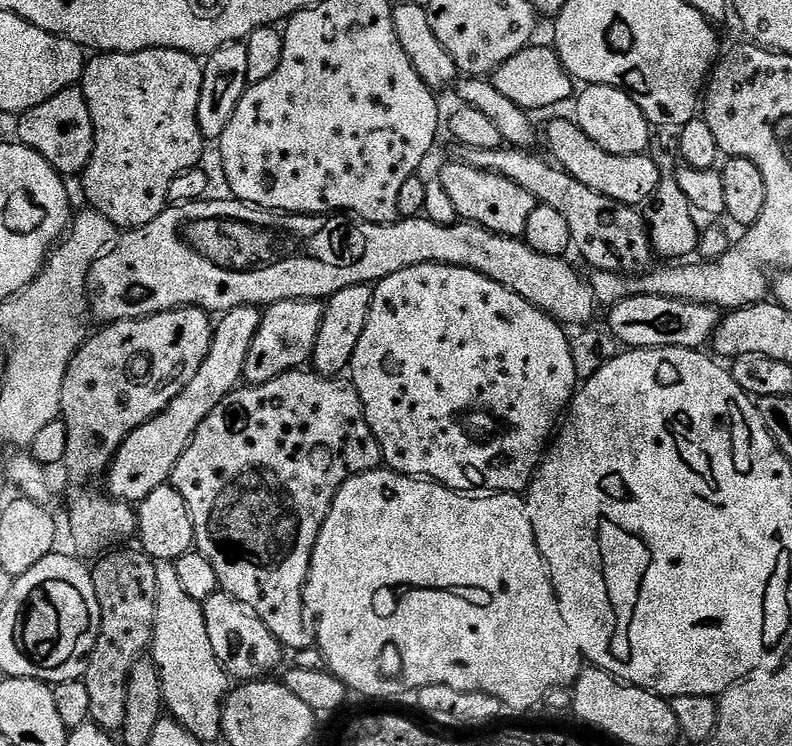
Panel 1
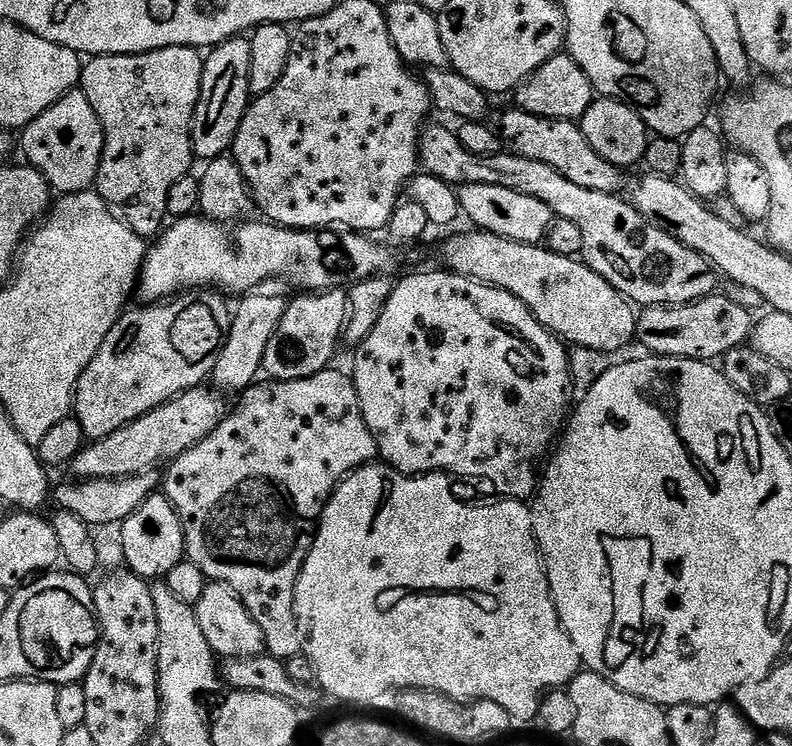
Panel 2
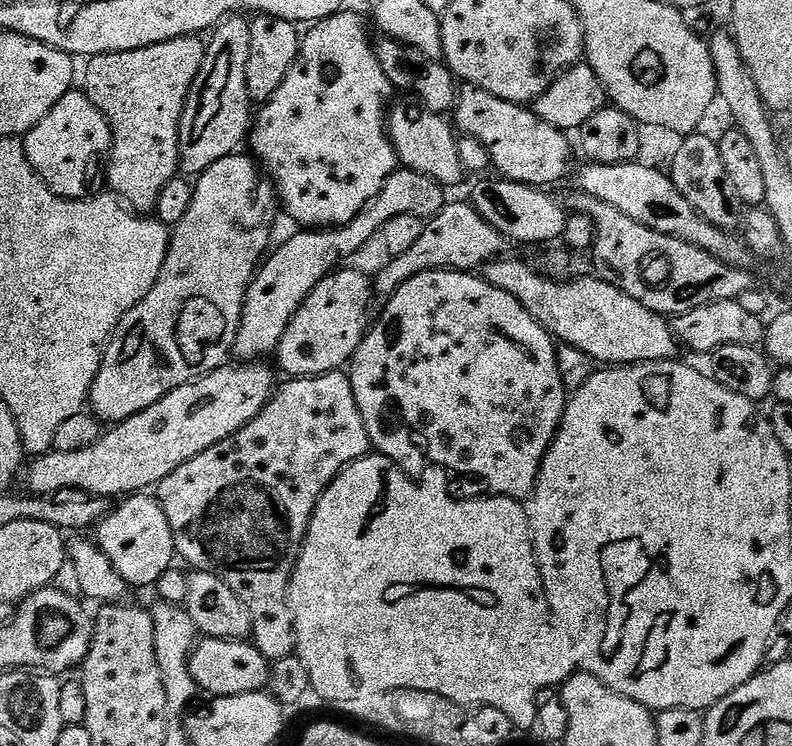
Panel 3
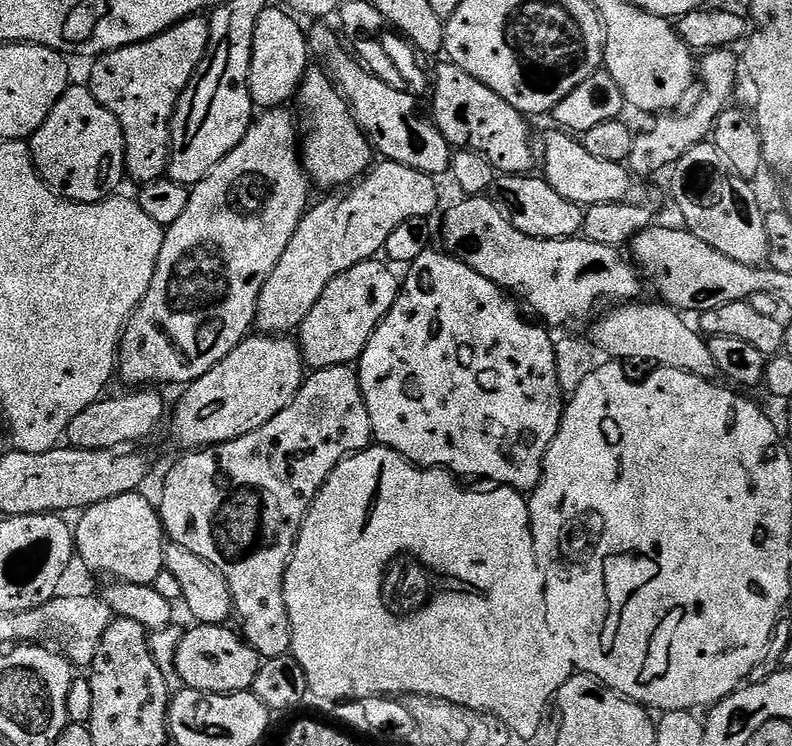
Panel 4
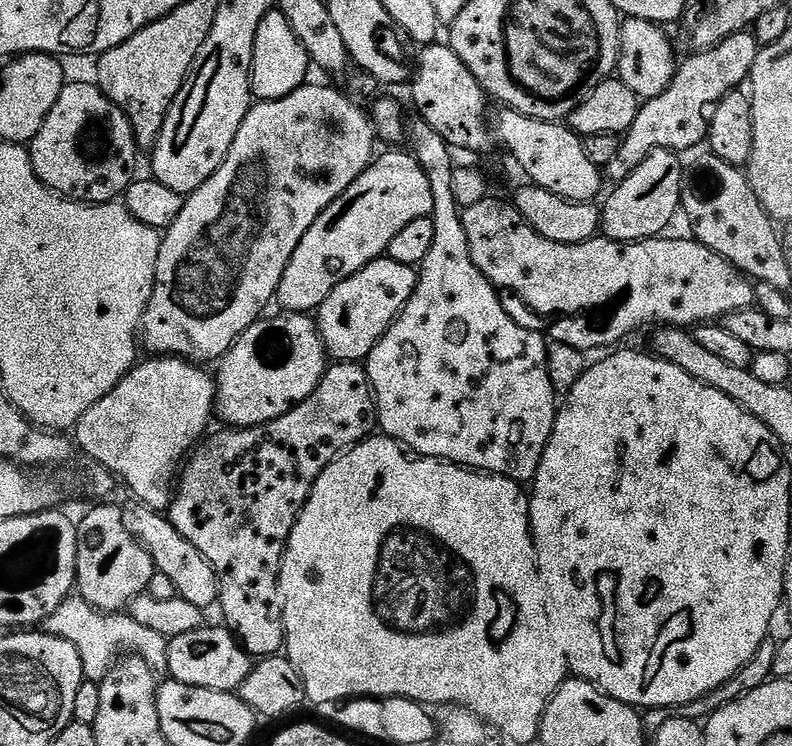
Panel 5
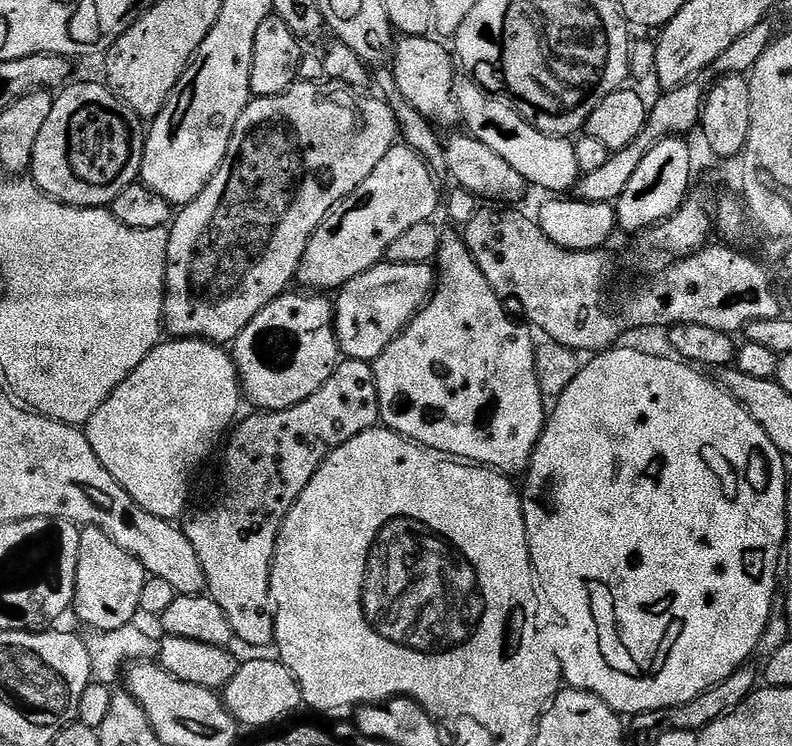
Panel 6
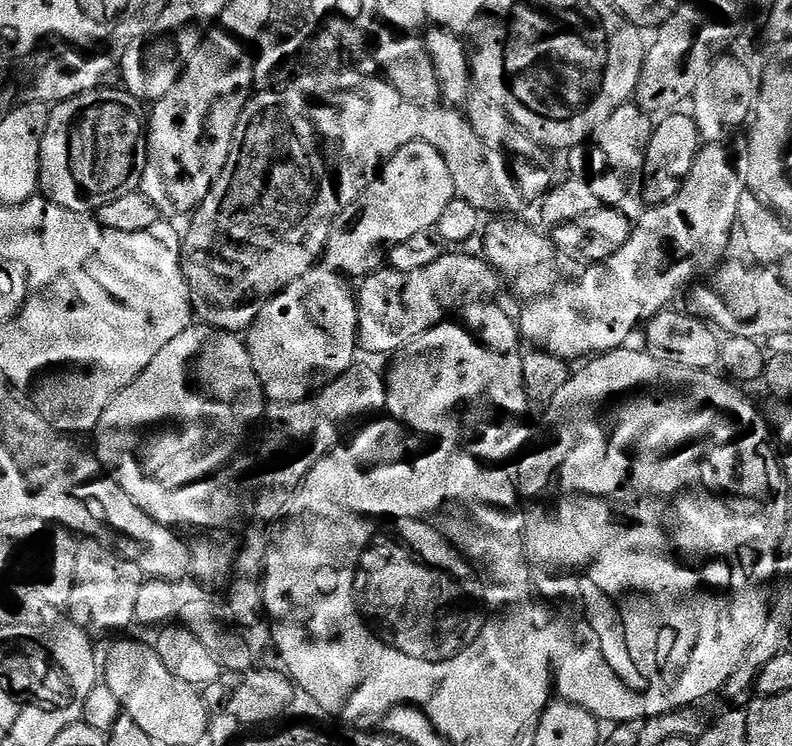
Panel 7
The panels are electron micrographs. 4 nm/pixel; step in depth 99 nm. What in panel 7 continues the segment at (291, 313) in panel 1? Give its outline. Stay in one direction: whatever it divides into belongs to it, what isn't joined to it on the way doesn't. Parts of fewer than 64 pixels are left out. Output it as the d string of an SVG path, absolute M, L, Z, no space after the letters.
M459 251L441 254L438 262L422 266L422 270L394 270L383 267L371 276L363 277L359 285L356 305L358 306L358 328L356 338L361 349L377 352L387 357L405 348L411 340L418 338L435 324L440 324L453 315L476 291L481 297L491 297L491 292L502 288L500 275L487 260L476 256L459 256Z

